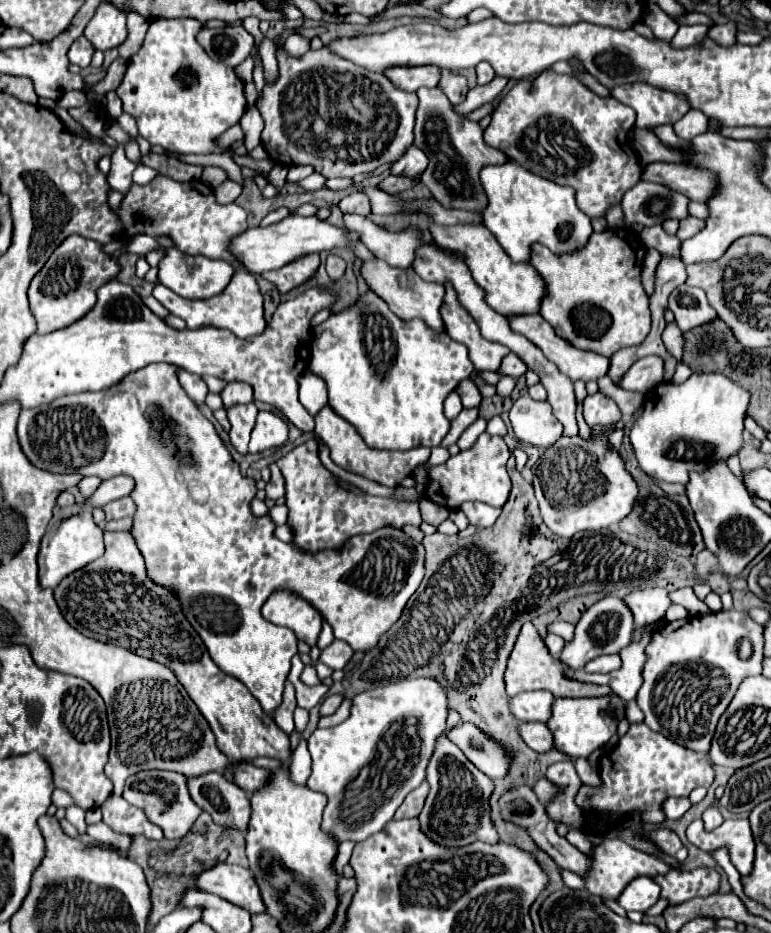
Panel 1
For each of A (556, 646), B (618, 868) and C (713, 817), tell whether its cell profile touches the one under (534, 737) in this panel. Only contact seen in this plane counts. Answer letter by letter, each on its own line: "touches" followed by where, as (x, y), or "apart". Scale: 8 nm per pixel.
A: apart
B: apart
C: apart

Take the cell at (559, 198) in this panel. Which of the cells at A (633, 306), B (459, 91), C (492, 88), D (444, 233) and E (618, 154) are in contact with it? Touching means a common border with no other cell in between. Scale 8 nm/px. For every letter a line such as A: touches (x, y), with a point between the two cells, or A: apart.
A: touches (557, 253)
B: apart
C: apart
D: touches (502, 247)
E: touches (554, 183)

